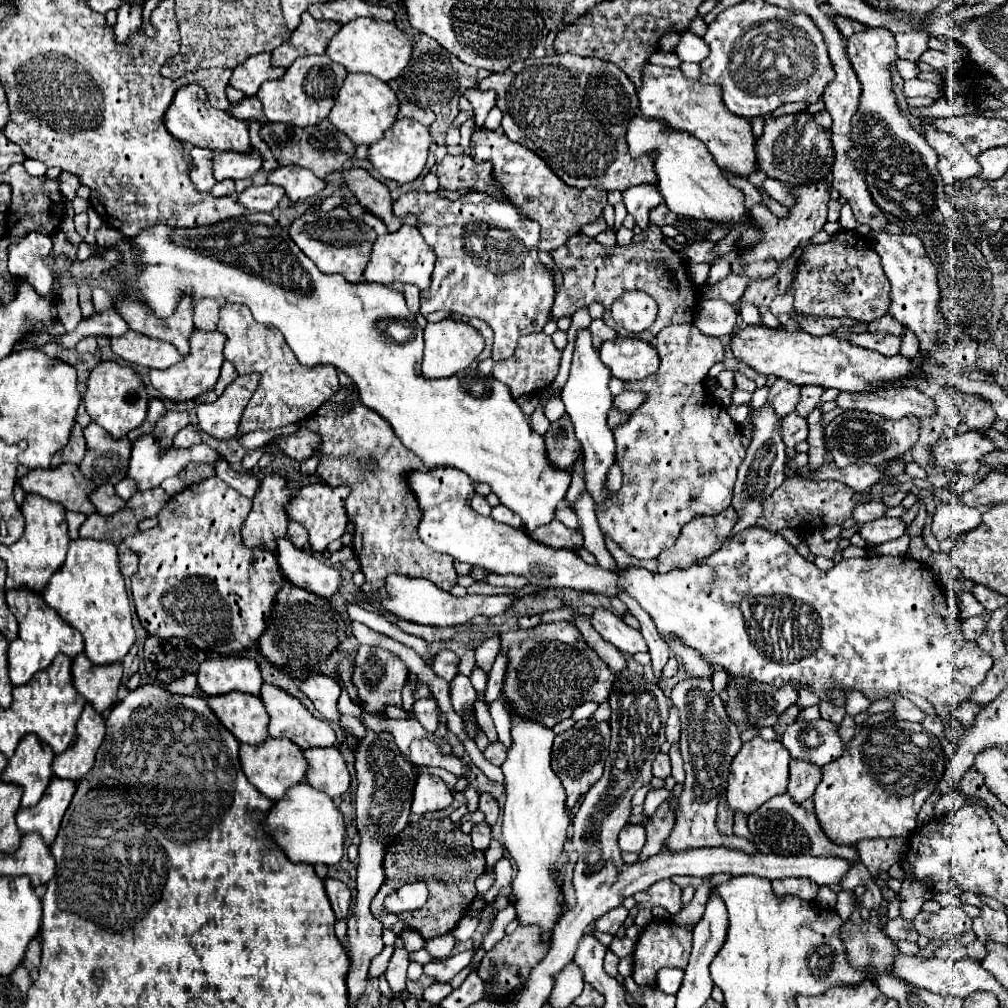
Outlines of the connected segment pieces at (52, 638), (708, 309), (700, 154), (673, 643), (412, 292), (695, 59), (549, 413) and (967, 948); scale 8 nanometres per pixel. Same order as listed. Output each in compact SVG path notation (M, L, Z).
M9 589L5 597L11 613L19 623L19 635L9 645L9 677L13 685L27 683L37 671L47 669L59 653L77 657L79 651L83 651L83 637L79 635L79 631L75 631L69 623L63 623L57 611L51 611L51 607L43 603L41 595L27 595L27 591Z
M709 299L699 303L693 319L695 327L711 337L729 337L737 327L737 311L733 305L721 299Z
M633 117L627 127L625 139L633 159L653 155L655 173L659 177L657 187L673 213L693 219L711 219L729 225L739 225L741 219L747 217L743 193L723 177L707 147L703 147L703 143L691 137L687 131L679 131L673 127L667 129L665 123L659 119Z
M669 635L669 639L665 639L665 643L669 645L673 657L681 659L683 669L685 669L685 673L687 673L689 677L697 677L697 675L699 675L699 677L711 677L711 675L713 675L711 663L703 661L703 657L699 657L697 651L691 651L691 647L681 645L675 637L671 639L671 635Z
M405 285L405 299L407 305L413 313L419 313L419 287L415 285Z
M691 31L681 33L681 41L677 45L677 51L681 61L691 61L691 63L701 63L707 55L709 55L709 47L707 43L703 43L701 37L697 37Z
M547 387L547 393L549 393L551 397L547 399L547 403L545 403L545 407L543 407L545 417L547 417L549 421L557 421L557 419L561 419L563 413L565 413L563 401L561 401L561 397L559 397L559 389L555 389L555 387Z
M973 941L973 943L969 943L969 945L963 945L963 955L975 957L977 961L981 961L981 959L983 959L985 951L987 951L987 949L985 949L983 945L979 945L979 941Z

